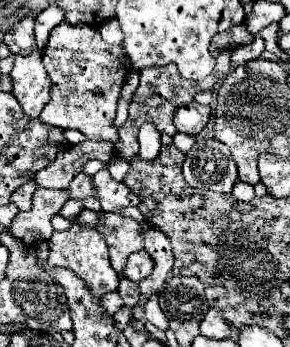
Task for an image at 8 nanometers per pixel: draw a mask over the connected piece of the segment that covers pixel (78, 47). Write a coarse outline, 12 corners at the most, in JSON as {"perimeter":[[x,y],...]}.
{"perimeter":[[62,21],[40,121],[114,143],[126,51]]}

